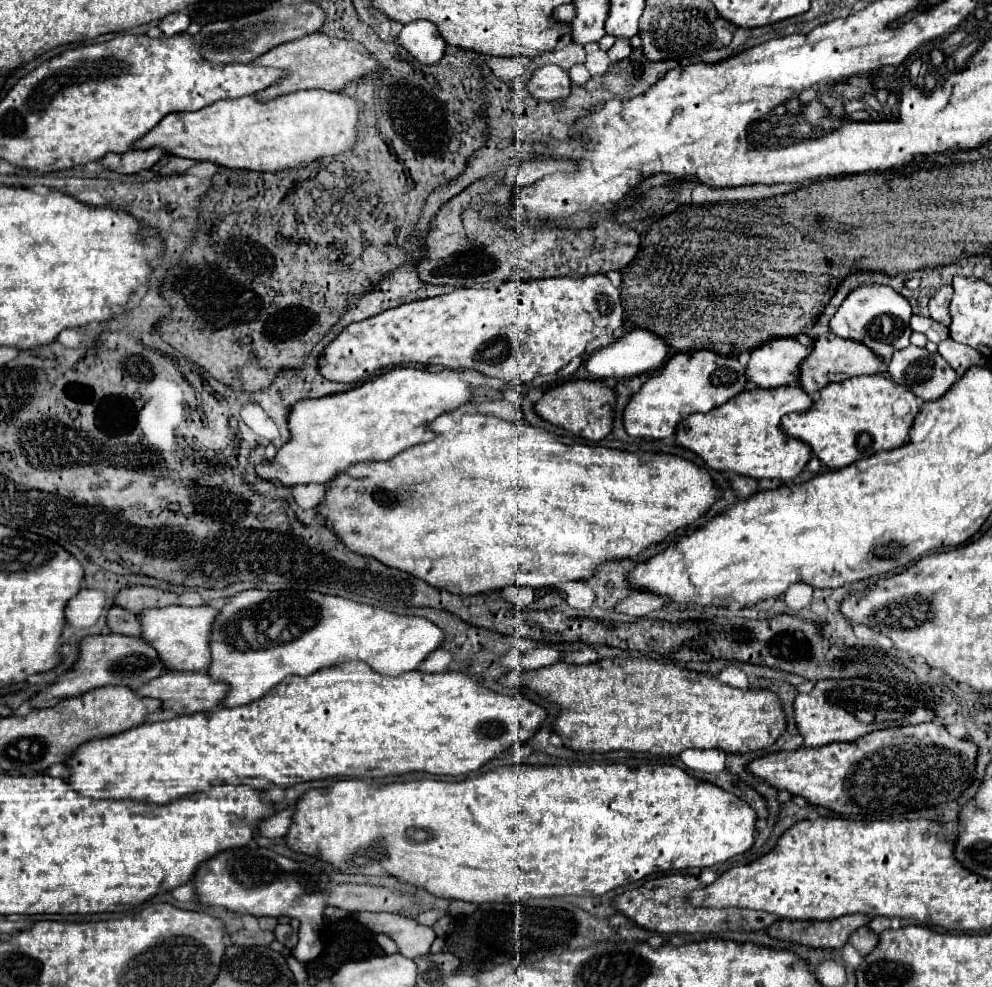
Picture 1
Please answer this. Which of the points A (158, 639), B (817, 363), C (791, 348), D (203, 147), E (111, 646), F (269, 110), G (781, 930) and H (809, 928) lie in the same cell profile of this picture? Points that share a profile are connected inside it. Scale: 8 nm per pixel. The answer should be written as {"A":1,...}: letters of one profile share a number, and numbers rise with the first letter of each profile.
{"A":1,"B":2,"C":3,"D":4,"E":5,"F":4,"G":6,"H":6}

